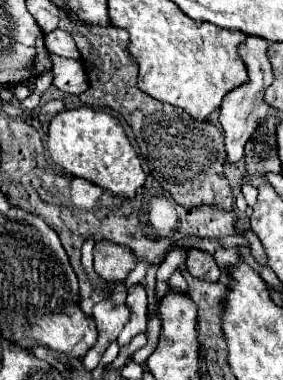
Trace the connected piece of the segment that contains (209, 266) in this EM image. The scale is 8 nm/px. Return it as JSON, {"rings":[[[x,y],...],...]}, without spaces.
{"rings":[[[190,249],[188,257],[186,257],[186,269],[190,271],[190,275],[204,279],[204,281],[218,281],[222,277],[222,271],[218,269],[214,257],[206,251],[200,249]]]}

